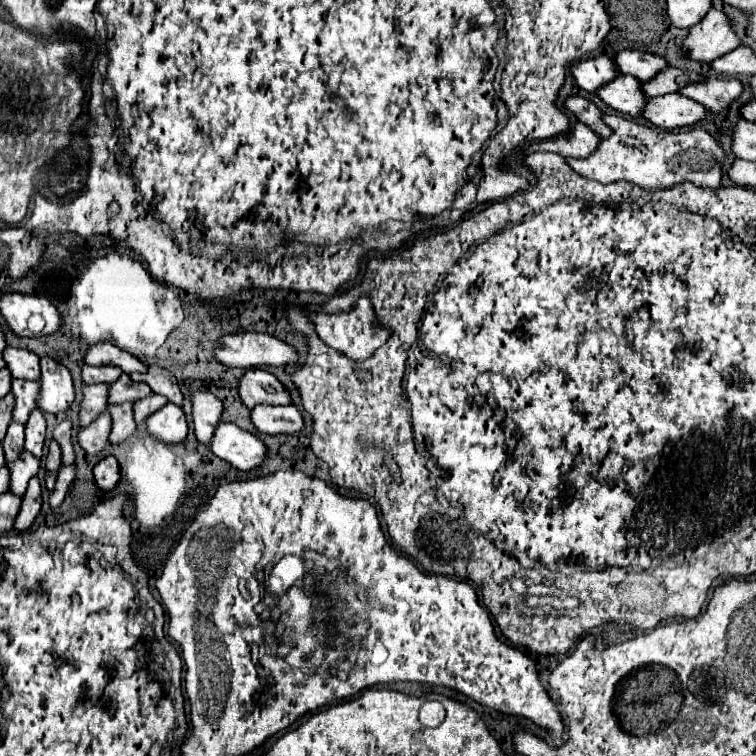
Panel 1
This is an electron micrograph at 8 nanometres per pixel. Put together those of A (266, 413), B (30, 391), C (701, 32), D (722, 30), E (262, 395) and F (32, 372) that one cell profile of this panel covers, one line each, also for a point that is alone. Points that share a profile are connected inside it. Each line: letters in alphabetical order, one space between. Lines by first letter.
A
B
C D
E
F

